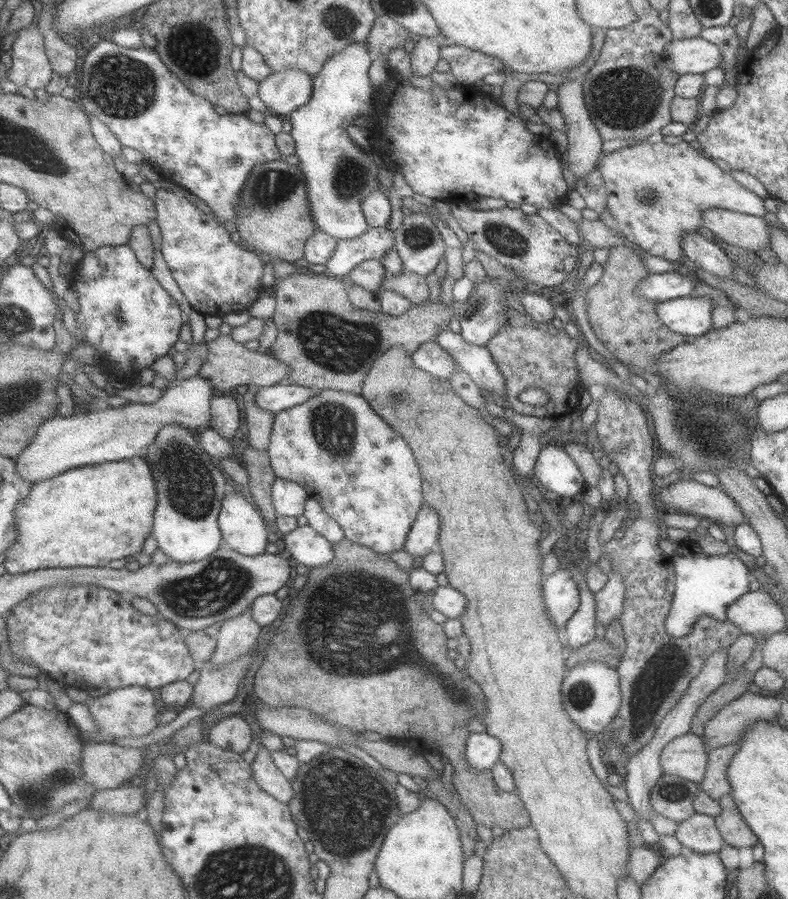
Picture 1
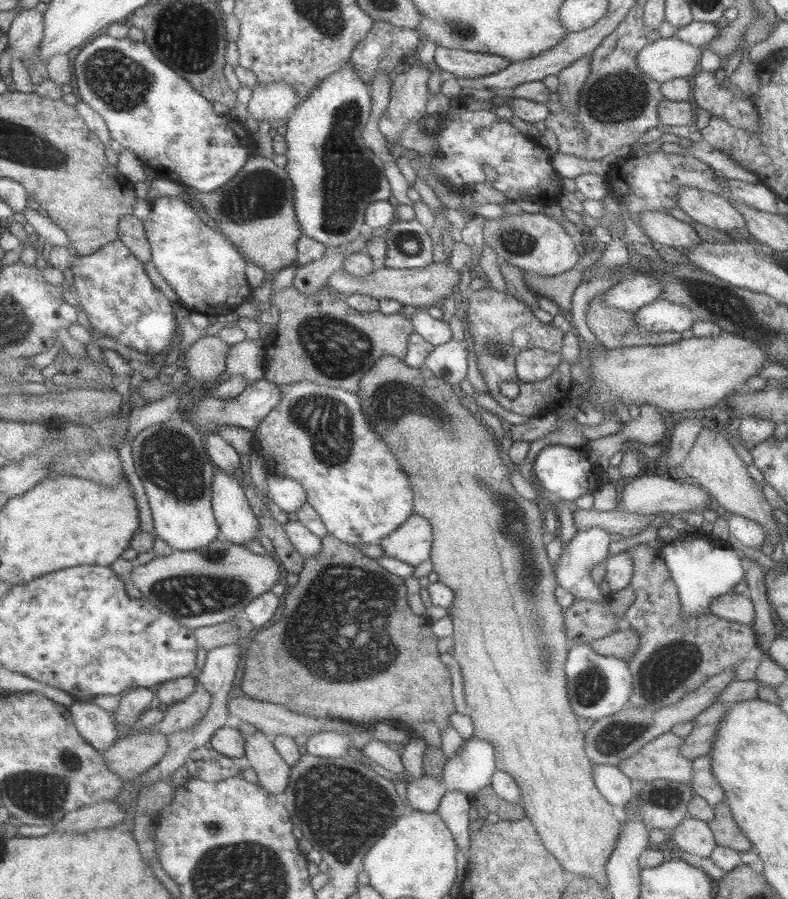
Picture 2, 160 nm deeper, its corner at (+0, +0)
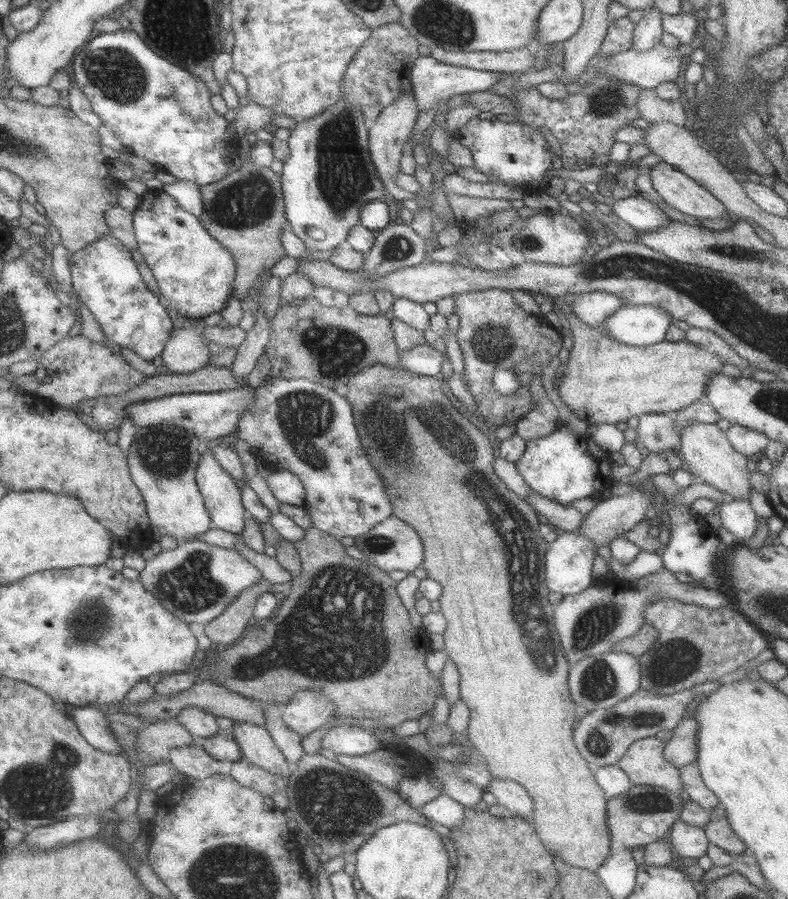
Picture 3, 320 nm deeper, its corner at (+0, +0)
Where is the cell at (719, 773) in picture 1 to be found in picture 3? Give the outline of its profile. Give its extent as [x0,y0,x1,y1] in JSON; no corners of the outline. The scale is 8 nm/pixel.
[679,763,719,810]

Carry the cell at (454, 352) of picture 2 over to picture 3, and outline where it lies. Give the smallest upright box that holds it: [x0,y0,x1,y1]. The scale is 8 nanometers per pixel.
[401,343,444,379]

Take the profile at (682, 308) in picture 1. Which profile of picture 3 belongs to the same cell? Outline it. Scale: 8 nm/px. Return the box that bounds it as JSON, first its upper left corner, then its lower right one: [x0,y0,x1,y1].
[602,305,672,346]

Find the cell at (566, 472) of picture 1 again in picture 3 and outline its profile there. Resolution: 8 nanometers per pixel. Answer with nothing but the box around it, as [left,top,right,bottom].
[515,423,616,506]

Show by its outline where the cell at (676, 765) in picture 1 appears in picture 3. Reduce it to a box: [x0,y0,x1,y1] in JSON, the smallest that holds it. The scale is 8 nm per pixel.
[617,736,684,793]

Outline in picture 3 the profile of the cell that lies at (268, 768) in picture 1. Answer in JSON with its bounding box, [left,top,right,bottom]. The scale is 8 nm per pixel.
[231,721,290,777]

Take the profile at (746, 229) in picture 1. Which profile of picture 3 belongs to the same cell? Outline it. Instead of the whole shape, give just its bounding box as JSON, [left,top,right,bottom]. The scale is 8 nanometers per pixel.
[649,162,727,219]

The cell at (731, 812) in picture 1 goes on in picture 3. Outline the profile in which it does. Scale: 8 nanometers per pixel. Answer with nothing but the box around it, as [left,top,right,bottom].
[703,806,748,858]

